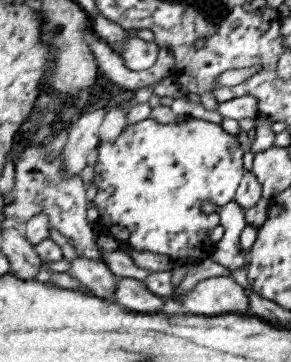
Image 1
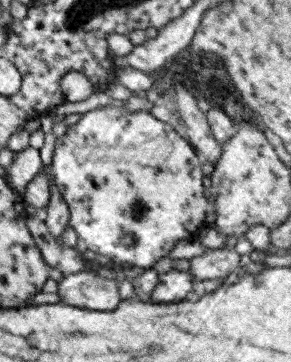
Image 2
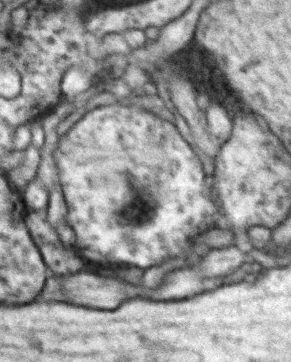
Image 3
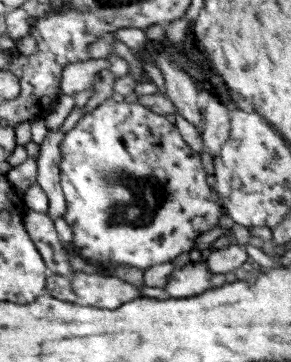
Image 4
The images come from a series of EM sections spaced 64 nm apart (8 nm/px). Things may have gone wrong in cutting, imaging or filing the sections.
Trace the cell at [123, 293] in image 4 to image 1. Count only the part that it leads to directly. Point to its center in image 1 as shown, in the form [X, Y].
[219, 296]

